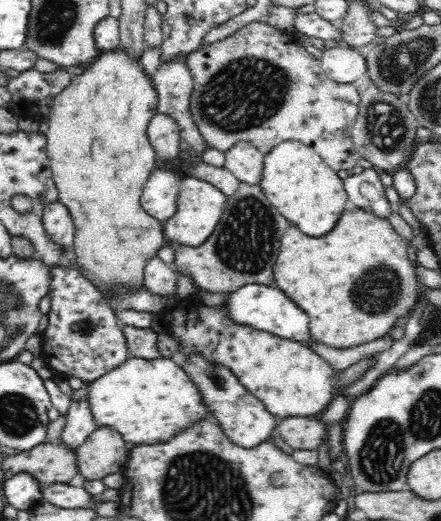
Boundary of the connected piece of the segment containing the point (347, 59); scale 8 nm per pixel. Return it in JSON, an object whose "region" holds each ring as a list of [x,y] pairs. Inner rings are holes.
{"region":[[[341,43],[323,52],[321,66],[326,75],[338,83],[354,83],[368,71],[366,59],[356,48]]]}

